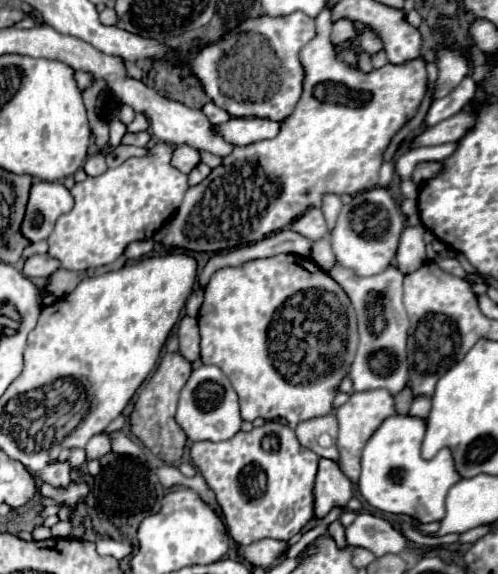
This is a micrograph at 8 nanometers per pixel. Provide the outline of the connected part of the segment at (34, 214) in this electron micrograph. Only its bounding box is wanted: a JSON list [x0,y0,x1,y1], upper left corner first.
[21,181,73,243]

